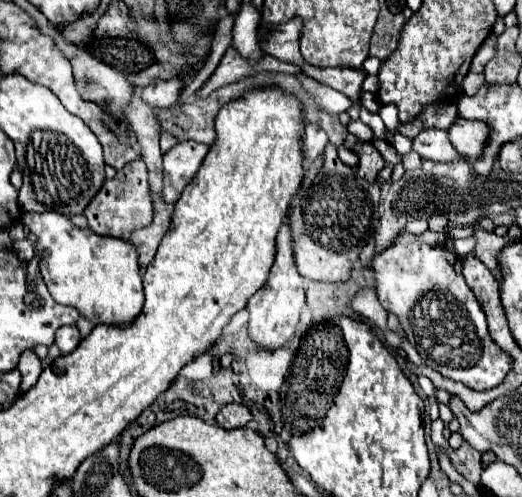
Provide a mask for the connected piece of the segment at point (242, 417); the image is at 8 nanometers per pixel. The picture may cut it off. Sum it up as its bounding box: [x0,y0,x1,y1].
[216,404,252,428]

